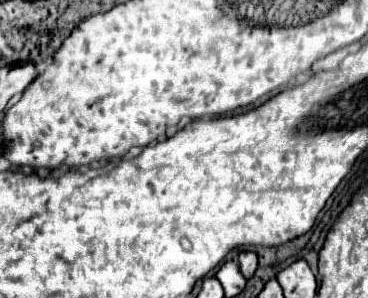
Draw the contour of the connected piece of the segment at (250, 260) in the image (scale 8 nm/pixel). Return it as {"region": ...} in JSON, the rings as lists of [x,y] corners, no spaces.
{"region":[[[241,251],[239,253],[239,263],[241,263],[241,273],[249,279],[257,269],[257,255],[253,251]]]}

